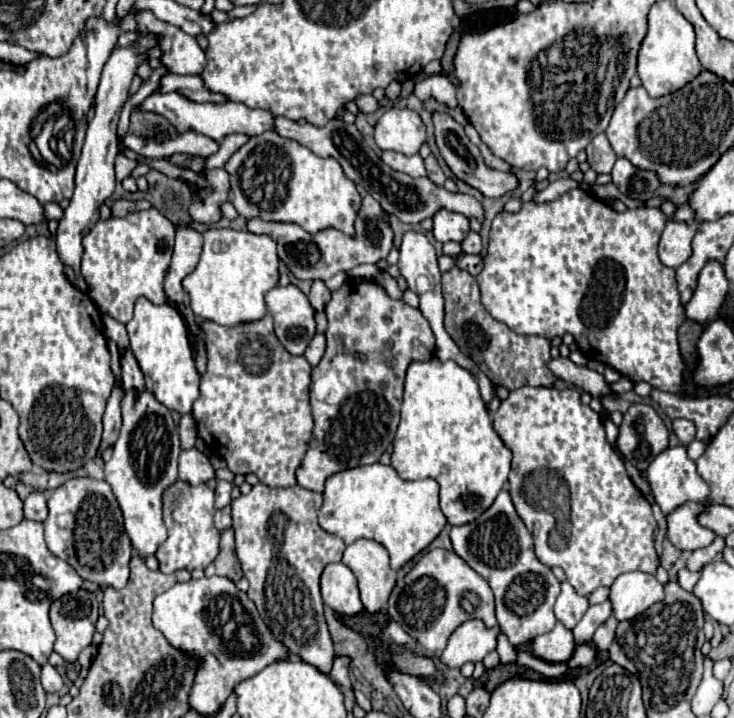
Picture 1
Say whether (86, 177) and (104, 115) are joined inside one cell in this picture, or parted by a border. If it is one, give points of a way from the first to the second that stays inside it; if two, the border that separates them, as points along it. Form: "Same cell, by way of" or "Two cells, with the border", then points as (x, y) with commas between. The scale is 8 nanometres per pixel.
Same cell, by way of (100, 149)

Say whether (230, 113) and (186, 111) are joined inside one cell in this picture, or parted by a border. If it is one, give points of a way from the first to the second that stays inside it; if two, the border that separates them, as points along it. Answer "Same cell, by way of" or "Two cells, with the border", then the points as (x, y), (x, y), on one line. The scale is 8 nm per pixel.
Same cell, by way of (208, 115)

